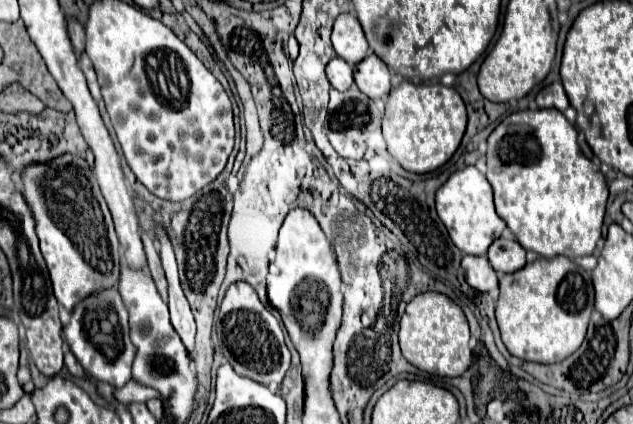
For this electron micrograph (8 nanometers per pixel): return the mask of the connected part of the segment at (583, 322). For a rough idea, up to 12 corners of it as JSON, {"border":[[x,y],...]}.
{"border":[[566,256],[500,274],[496,322],[516,358],[582,344],[590,272]]}

